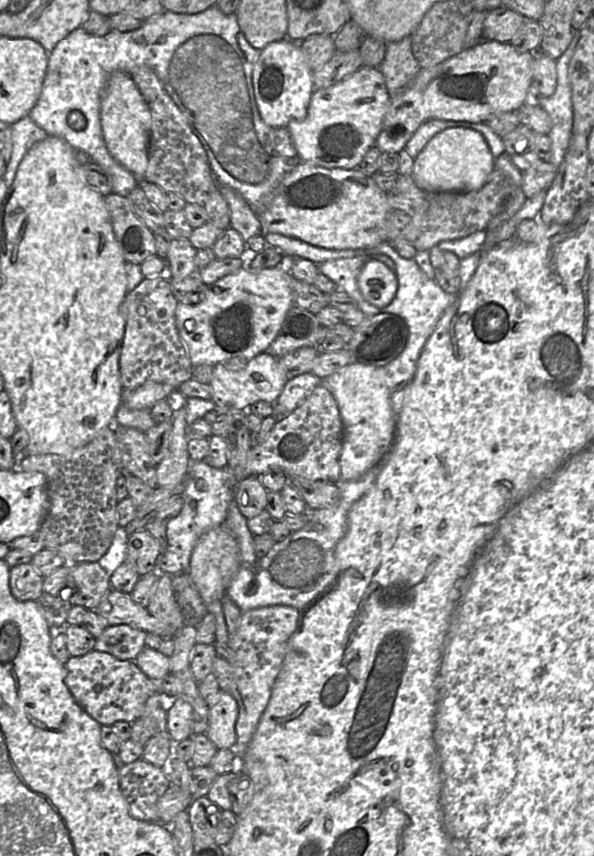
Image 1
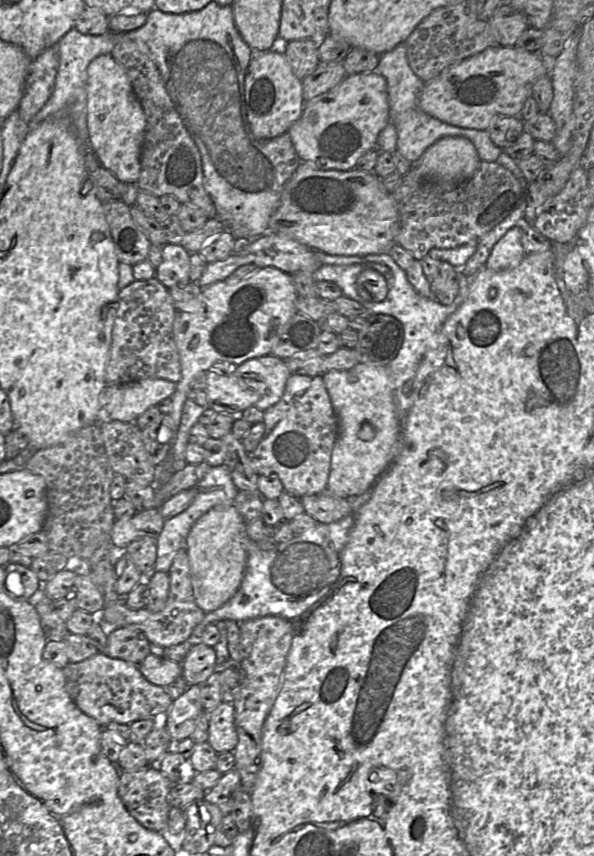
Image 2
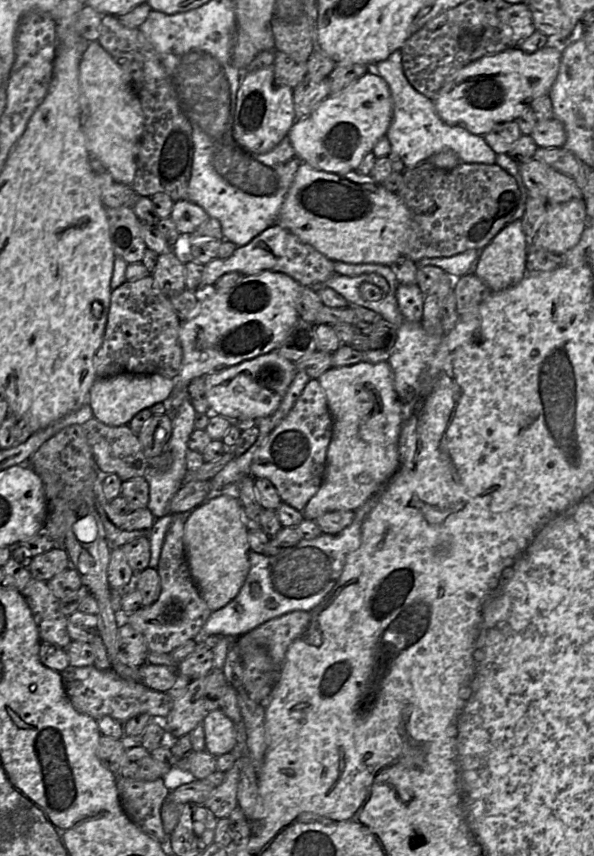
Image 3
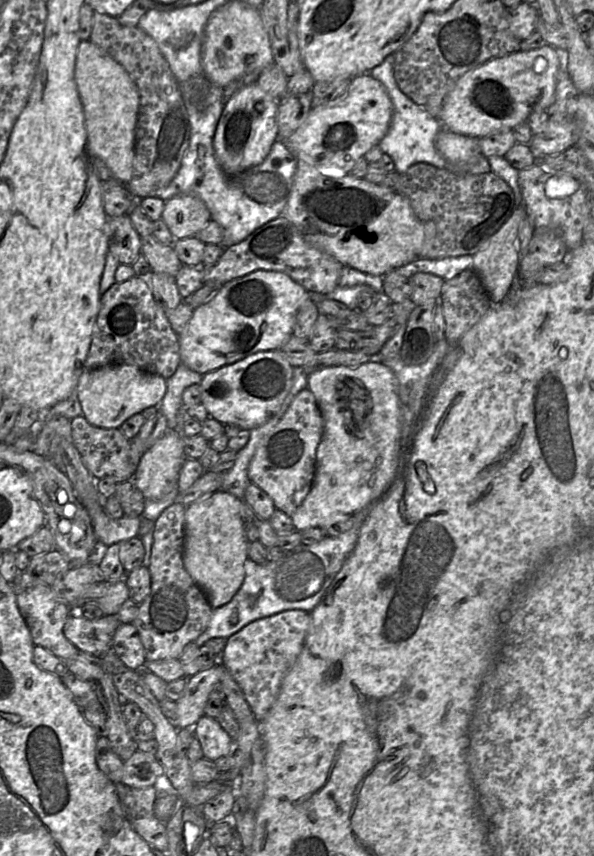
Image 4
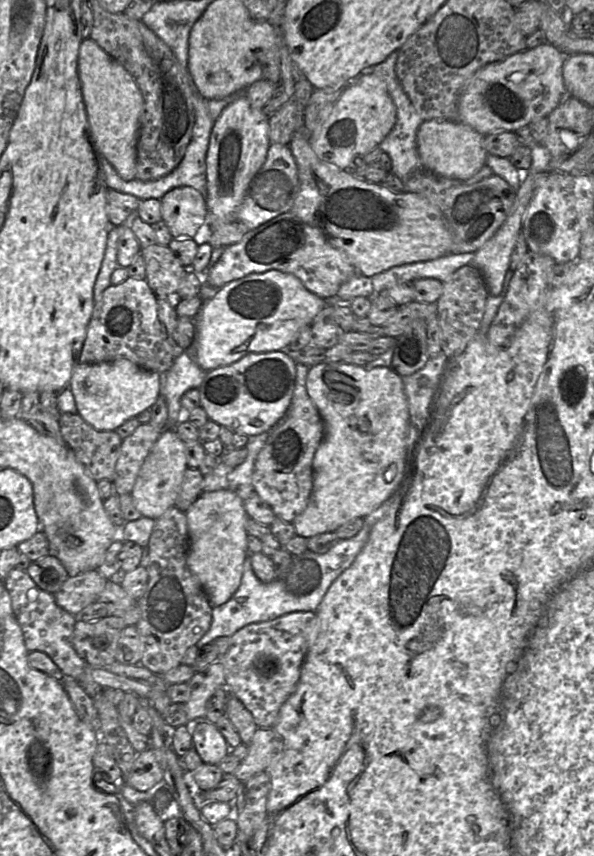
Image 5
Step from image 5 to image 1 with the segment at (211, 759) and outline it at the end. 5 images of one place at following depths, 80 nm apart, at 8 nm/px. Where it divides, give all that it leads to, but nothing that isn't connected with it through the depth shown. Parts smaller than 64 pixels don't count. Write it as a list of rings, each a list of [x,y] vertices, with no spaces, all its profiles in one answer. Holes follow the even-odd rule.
[[[220,690],[217,703],[209,709],[208,729],[205,733],[218,750],[233,750],[235,747],[238,714],[239,708],[235,698]]]

